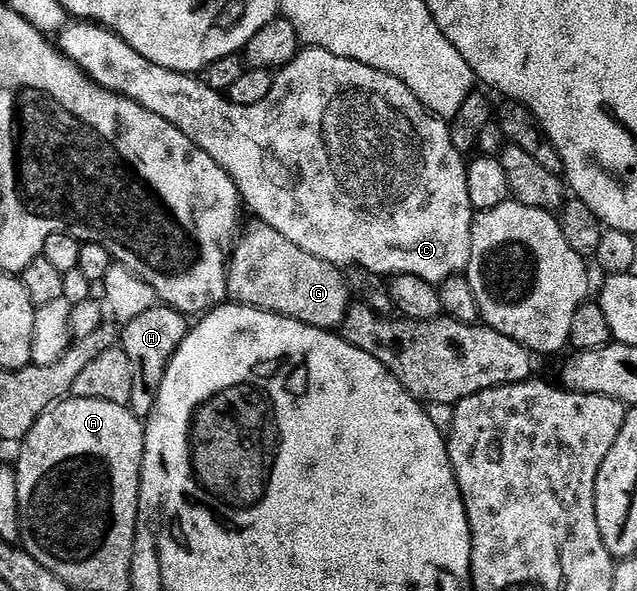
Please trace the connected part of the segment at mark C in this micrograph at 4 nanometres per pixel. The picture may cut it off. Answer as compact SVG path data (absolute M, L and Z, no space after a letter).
M69 24L65 26L58 35L58 46L64 57L79 66L97 86L112 94L119 94L134 100L142 108L146 108L150 112L162 116L162 120L174 124L174 128L181 130L194 145L202 148L202 152L206 152L206 156L210 156L210 160L218 163L232 177L232 182L241 196L243 205L247 209L249 206L260 217L258 219L261 223L276 229L278 233L290 240L291 244L296 244L298 248L304 249L310 255L329 261L330 264L339 268L361 266L381 276L409 274L433 284L442 283L453 274L467 271L474 211L470 204L470 188L466 188L468 167L465 155L460 154L458 148L454 148L449 123L445 119L431 114L417 100L414 92L410 92L410 88L406 88L406 84L402 84L402 80L398 80L386 72L378 72L361 62L334 56L334 52L304 48L297 53L294 60L290 60L275 71L274 88L270 88L270 96L266 96L266 100L261 100L259 104L239 106L231 102L221 91L210 89L199 77L174 72L170 68L162 68L158 64L146 60L146 56L134 52L134 48L130 48L130 44L126 44L117 34L113 34L111 30L99 24Z

